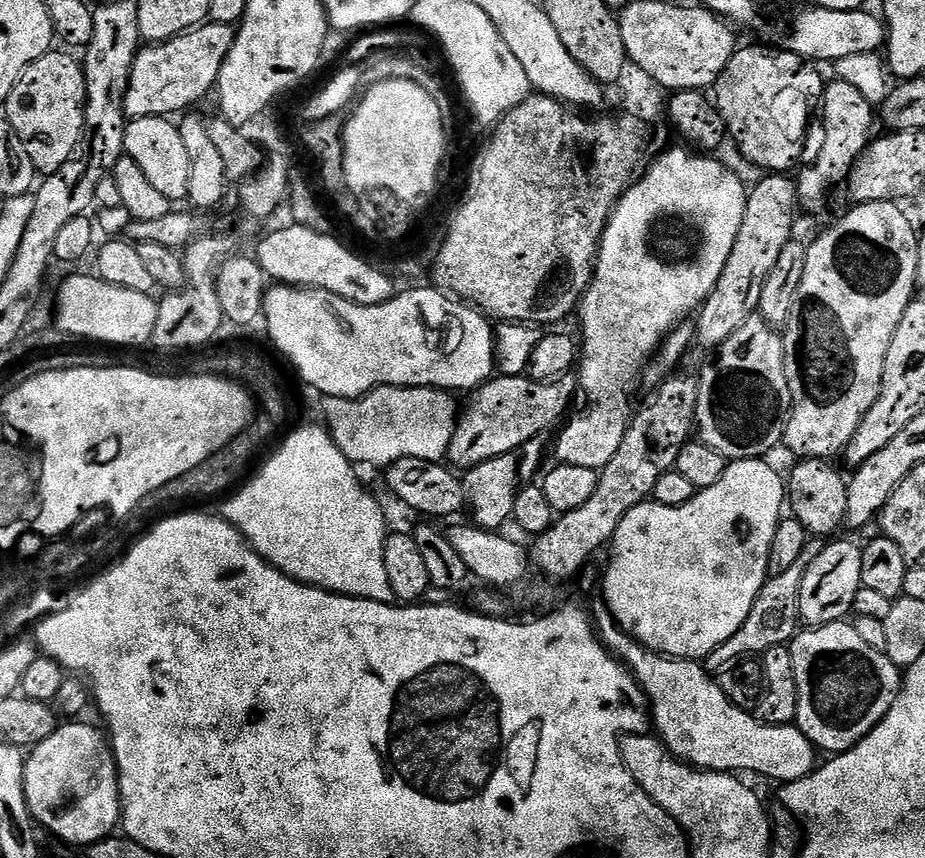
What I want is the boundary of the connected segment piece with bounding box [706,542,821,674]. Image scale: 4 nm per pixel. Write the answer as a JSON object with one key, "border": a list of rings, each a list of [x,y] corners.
{"border":[[[816,542],[809,543],[808,549],[786,570],[786,574],[773,576],[764,581],[762,590],[750,610],[748,620],[742,622],[742,626],[722,646],[718,646],[706,657],[706,667],[709,672],[719,673],[722,666],[740,659],[741,656],[759,657],[761,654],[771,650],[771,648],[783,648],[791,641],[798,631],[800,618],[800,591],[802,590],[802,578],[814,562],[814,558],[820,553],[821,545]]]}

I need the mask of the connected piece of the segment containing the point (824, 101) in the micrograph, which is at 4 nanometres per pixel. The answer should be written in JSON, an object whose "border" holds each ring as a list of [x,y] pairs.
{"border":[[[829,79],[824,86],[824,94],[818,105],[818,112],[824,115],[824,141],[820,144],[820,153],[812,160],[809,168],[801,167],[798,175],[798,200],[801,205],[804,204],[812,212],[820,212],[824,208],[824,199],[828,196],[828,191],[835,184],[843,185],[849,174],[852,172],[853,166],[856,165],[856,159],[859,158],[864,149],[868,147],[873,139],[872,132],[872,116],[874,120],[874,105],[868,101],[854,86],[850,86],[845,80]]]}

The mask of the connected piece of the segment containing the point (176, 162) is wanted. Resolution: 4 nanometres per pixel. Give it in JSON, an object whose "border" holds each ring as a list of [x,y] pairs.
{"border":[[[147,116],[129,119],[124,125],[124,155],[128,156],[146,174],[146,179],[173,202],[184,202],[189,190],[189,155],[182,142],[179,127],[166,116]]]}

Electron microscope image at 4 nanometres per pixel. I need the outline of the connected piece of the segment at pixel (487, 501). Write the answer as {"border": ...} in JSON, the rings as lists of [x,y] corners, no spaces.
{"border":[[[540,438],[531,440],[521,448],[515,448],[513,452],[507,452],[498,458],[490,458],[463,473],[464,499],[467,511],[469,513],[472,511],[471,523],[478,528],[500,530],[503,529],[504,523],[512,520],[514,502],[518,498],[520,489],[526,482],[535,481],[541,471],[540,463],[544,460],[544,442]]]}

